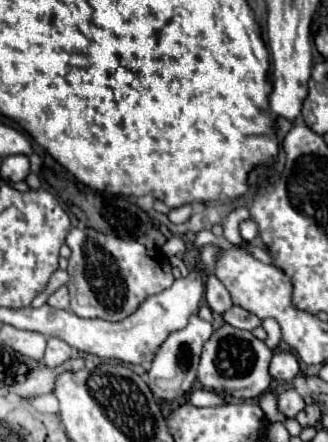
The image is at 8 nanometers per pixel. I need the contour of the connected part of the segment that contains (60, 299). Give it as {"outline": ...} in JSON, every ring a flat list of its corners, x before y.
{"outline":[[60,287,60,289,48,299,48,305,50,305,50,307,56,307,56,309,68,309,68,305,70,305,68,289,66,289,66,287]]}

